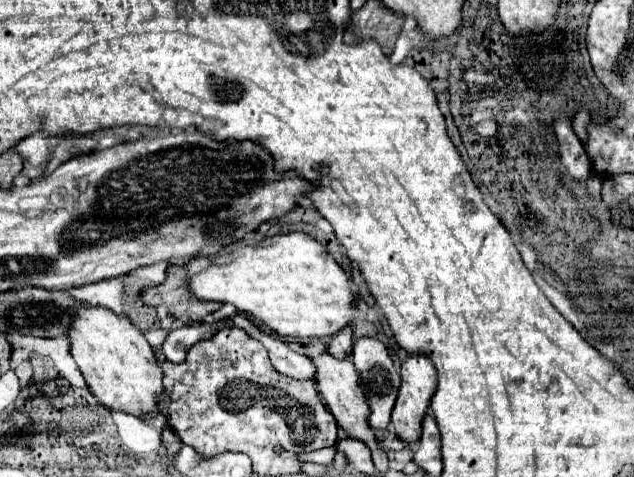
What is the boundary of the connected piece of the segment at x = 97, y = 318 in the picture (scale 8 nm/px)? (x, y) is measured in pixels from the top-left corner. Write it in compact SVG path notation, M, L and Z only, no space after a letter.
M83 305L77 309L75 323L71 323L67 335L71 337L71 355L101 405L139 419L159 413L157 403L165 391L163 369L143 333L127 317L119 317L103 307Z

